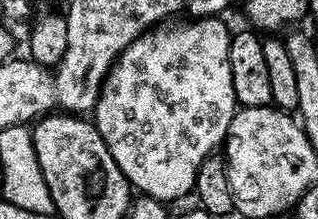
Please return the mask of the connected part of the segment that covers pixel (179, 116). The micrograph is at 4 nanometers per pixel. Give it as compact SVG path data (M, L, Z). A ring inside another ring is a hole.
M215 16L179 18L174 22L163 22L148 31L142 32L117 57L114 66L107 71L107 77L103 79L103 88L99 91L99 97L93 109L93 123L95 129L101 134L101 138L105 138L105 146L109 146L109 154L113 154L113 162L119 167L121 174L125 174L125 178L136 193L151 196L154 200L164 202L181 199L186 192L188 195L194 189L197 170L201 168L201 162L224 143L230 123L233 122L237 111L235 95L233 94L233 74L229 70L229 42L232 35L232 29L227 29Z

